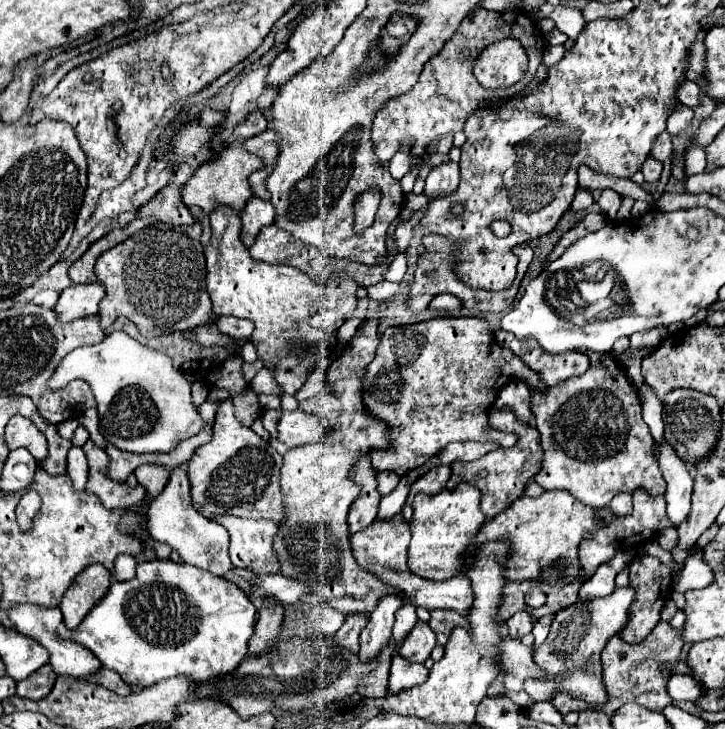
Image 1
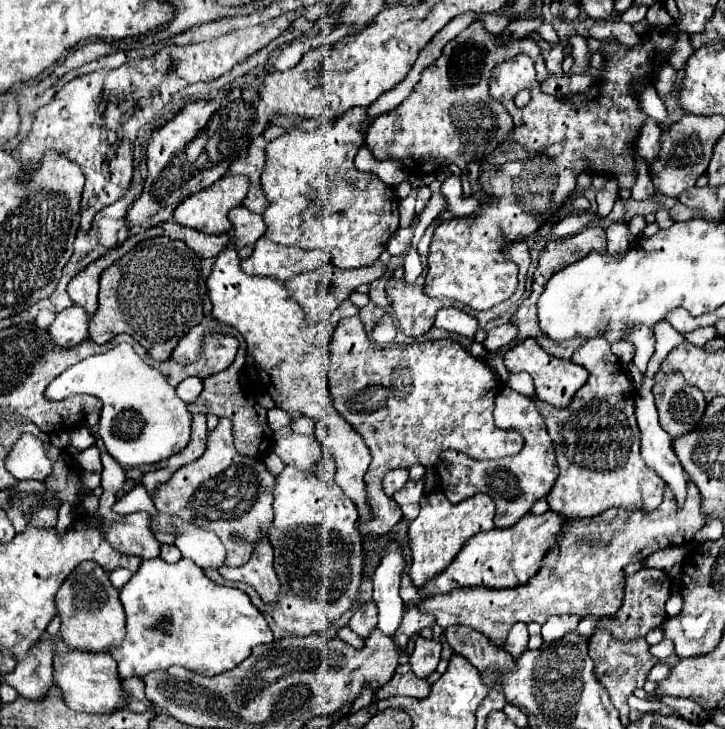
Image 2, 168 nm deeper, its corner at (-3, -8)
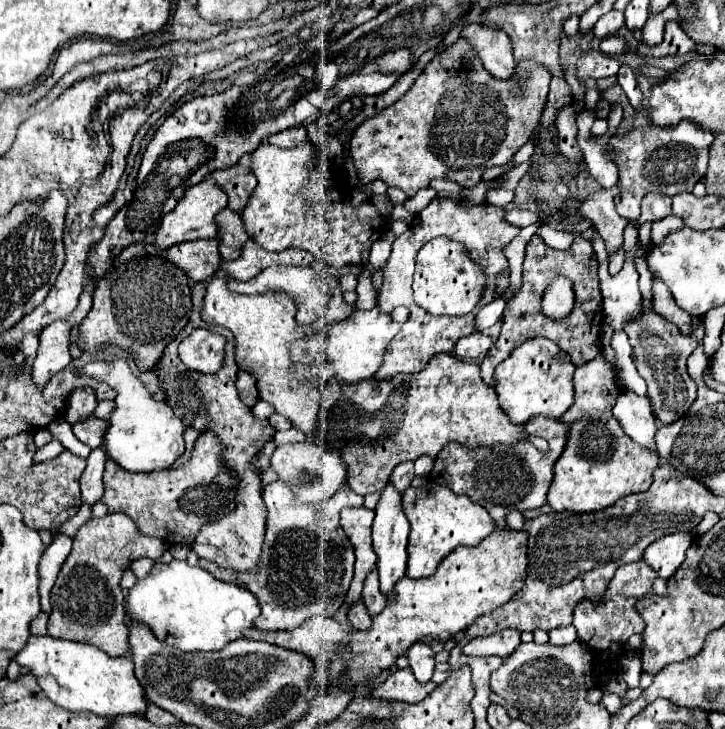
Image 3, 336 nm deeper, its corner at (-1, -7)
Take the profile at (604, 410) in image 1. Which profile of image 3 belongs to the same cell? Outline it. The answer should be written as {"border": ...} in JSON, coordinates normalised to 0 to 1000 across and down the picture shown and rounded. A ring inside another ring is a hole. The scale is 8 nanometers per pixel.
{"border":[[[828,488],[797,502],[792,510],[794,551],[772,573],[786,584],[781,617],[764,639],[764,658],[756,675],[756,691],[767,702],[822,702],[847,694],[850,686],[891,675],[899,664],[899,647],[908,639],[908,623],[861,598],[861,590],[844,576],[844,549],[855,540],[844,502]]]}

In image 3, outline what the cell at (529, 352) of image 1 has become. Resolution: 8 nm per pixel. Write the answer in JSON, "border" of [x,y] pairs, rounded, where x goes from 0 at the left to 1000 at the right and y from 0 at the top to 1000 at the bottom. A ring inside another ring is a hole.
{"border":[[[734,464],[714,475],[681,508],[681,535],[692,562],[703,571],[706,582],[726,582],[737,571],[772,573],[792,554],[792,516],[794,502],[786,488],[772,480],[761,466]]]}

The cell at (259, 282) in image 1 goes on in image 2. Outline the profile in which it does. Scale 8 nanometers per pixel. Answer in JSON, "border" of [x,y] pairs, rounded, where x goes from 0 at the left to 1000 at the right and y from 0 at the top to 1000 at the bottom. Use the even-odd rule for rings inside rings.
{"border":[[[314,333],[301,347],[284,388],[287,407],[292,413],[292,432],[334,457],[342,481],[350,490],[359,523],[378,547],[381,558],[392,564],[411,564],[436,575],[436,599],[463,632],[463,663],[472,668],[474,679],[488,687],[497,704],[494,717],[513,715],[516,704],[505,690],[508,674],[502,665],[502,652],[513,630],[510,619],[486,583],[477,580],[458,558],[452,539],[447,506],[463,449],[455,449],[455,438],[450,443],[439,443],[439,449],[425,449],[419,424],[397,405],[389,391],[367,391],[367,380],[342,377],[331,369],[331,350],[323,333]]]}

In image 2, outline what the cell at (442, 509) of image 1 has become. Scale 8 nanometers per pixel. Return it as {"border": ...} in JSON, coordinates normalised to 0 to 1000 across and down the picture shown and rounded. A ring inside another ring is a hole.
{"border":[[[596,674],[582,682],[579,693],[579,706],[566,717],[563,726],[563,742],[568,753],[566,791],[574,805],[582,805],[588,797],[607,789],[626,770],[646,737],[681,723],[681,687],[670,676],[657,676],[623,693],[621,687],[615,687],[615,679],[610,674]]]}

